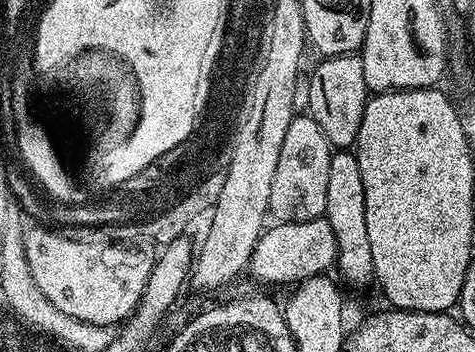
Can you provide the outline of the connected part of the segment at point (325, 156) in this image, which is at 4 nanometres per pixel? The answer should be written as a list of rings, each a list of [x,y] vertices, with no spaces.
[[[307,113],[294,114],[291,125],[287,125],[287,137],[283,137],[283,149],[279,149],[279,165],[275,165],[275,181],[271,181],[269,215],[278,223],[302,223],[322,218],[327,205],[327,169],[331,166],[333,151],[323,129]]]

